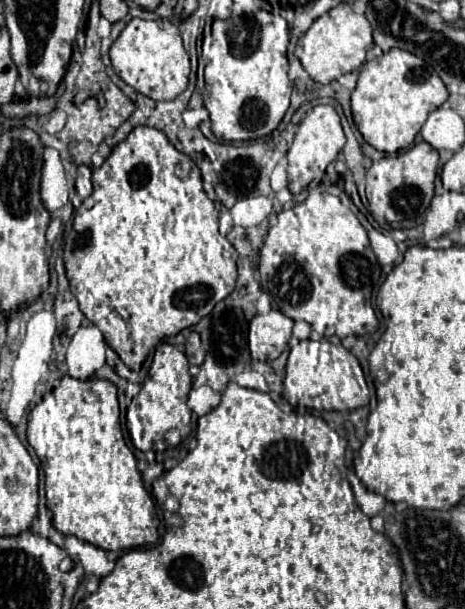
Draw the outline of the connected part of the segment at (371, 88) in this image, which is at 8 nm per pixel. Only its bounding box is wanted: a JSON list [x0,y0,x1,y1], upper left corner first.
[352,48,448,154]

